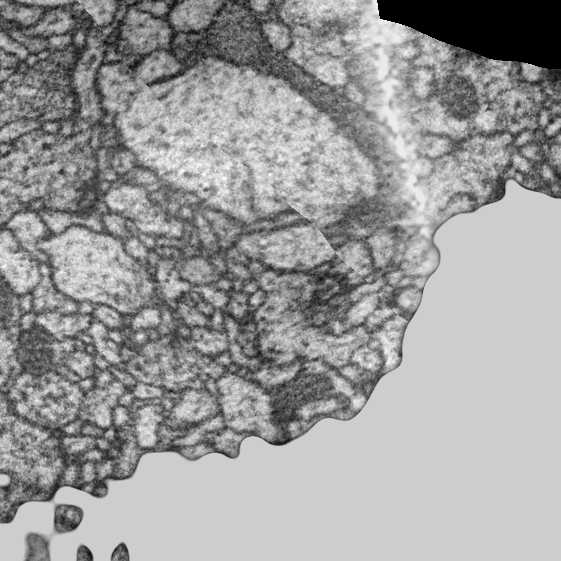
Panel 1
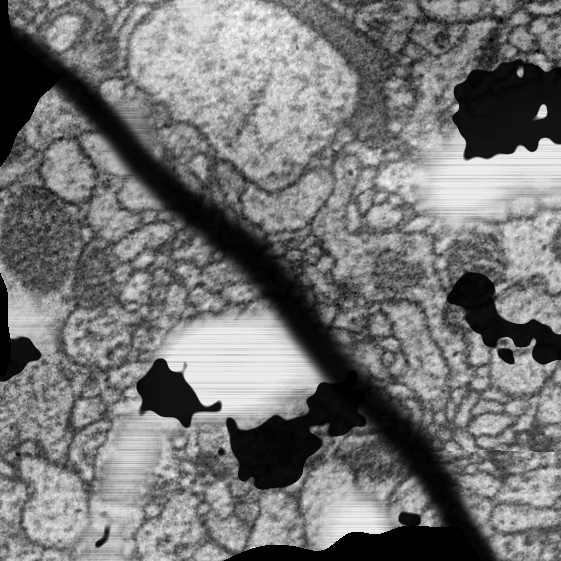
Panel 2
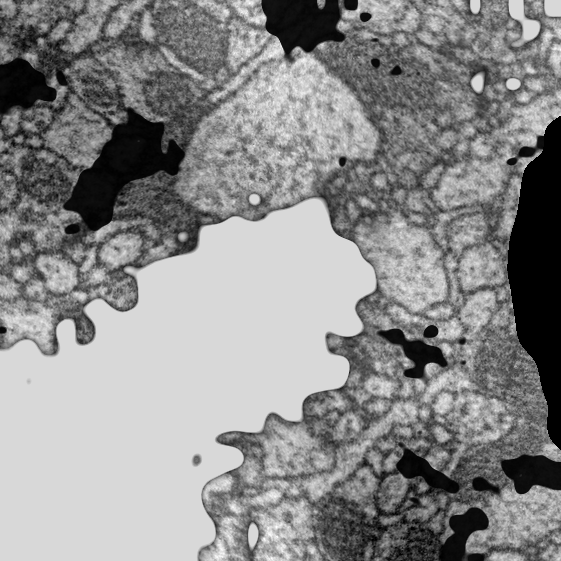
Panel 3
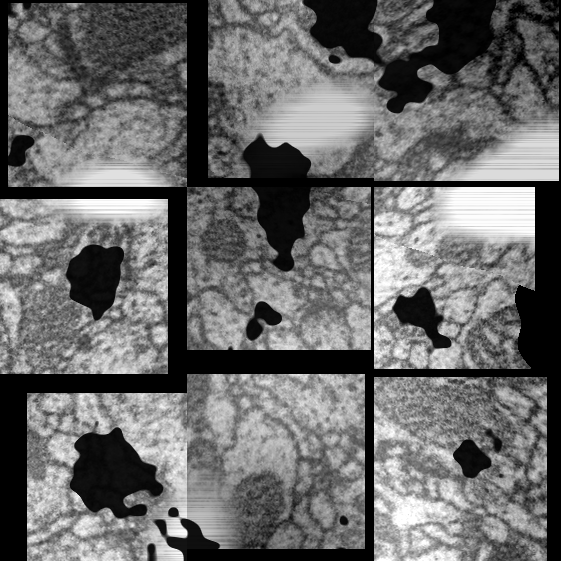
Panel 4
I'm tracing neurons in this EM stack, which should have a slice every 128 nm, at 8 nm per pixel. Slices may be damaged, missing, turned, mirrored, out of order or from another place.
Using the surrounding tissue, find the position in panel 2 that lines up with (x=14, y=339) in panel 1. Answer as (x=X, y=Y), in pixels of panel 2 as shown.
(x=67, y=275)

